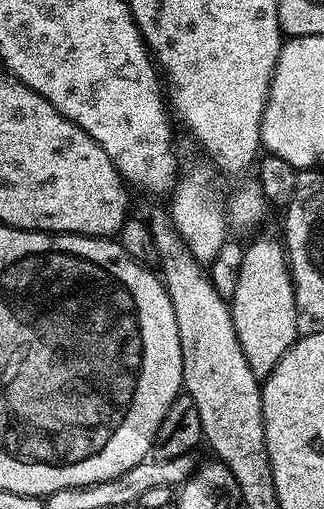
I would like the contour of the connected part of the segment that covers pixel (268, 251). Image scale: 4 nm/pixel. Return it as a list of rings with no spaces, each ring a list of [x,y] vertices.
[[[260,240],[244,246],[238,285],[230,299],[238,344],[242,344],[246,364],[250,364],[256,377],[261,380],[267,378],[278,360],[282,360],[282,356],[286,356],[288,349],[296,343],[296,329],[301,322],[296,309],[296,287],[292,285],[288,255],[285,247],[276,242]]]

